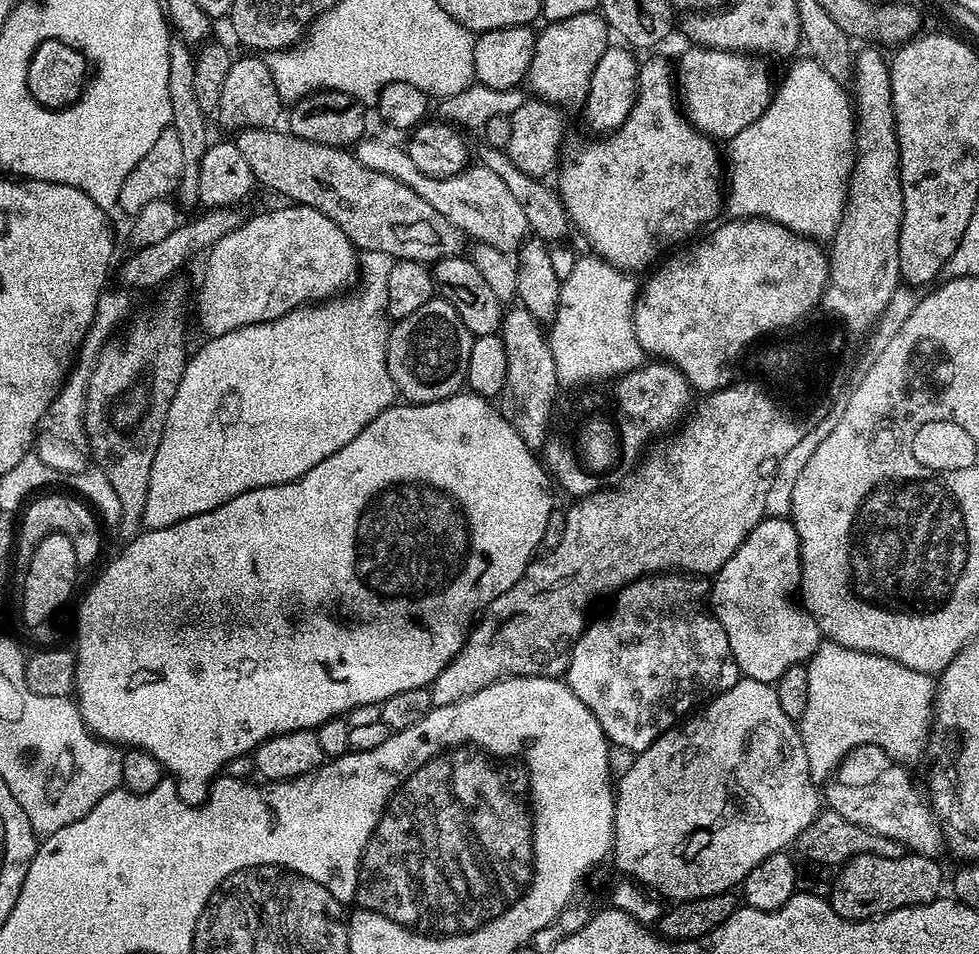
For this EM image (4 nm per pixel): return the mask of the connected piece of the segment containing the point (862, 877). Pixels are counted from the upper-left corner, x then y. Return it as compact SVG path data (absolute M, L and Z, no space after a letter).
M867 852L855 856L835 873L830 893L832 909L844 920L870 920L899 908L928 904L941 895L940 868L936 863L931 856L915 854L882 858Z

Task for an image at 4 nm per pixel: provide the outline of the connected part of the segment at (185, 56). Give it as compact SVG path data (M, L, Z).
M179 38L169 39L168 42L168 65L170 66L170 78L168 79L168 101L172 111L170 127L176 131L182 142L182 174L180 175L180 187L178 200L181 205L200 204L198 194L198 170L202 162L202 154L206 154L210 143L208 137L209 117L202 112L197 103L197 94L194 91L194 72L196 57L189 45Z

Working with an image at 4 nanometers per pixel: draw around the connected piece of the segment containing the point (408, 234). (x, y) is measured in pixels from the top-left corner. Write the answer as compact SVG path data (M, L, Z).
M279 127L239 129L239 131L235 133L234 142L238 146L238 151L241 152L242 158L246 158L246 163L250 166L257 185L263 186L263 184L265 184L270 191L277 192L280 196L285 196L285 201L294 204L305 204L314 210L318 210L322 214L326 214L326 218L330 218L330 222L337 224L342 230L342 234L346 234L348 241L359 249L360 252L381 252L382 254L392 257L393 261L417 260L419 264L431 266L438 260L445 260L448 256L459 256L465 251L464 243L466 243L466 237L464 233L460 231L458 226L454 226L454 222L450 222L450 218L446 218L446 214L434 210L434 206L430 206L430 202L426 202L426 198L414 194L414 190L410 190L410 186L406 186L386 174L378 174L374 170L362 166L362 162L358 162L356 155L349 151L348 148L335 148L334 146L326 146L318 142L306 142L306 138L298 138L292 135L291 132L281 130Z

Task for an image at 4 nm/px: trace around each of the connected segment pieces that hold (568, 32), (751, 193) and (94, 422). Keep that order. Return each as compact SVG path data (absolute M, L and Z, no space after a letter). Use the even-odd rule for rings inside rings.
M599 11L587 12L586 14L574 14L574 18L566 18L565 20L554 20L543 25L544 29L539 29L536 45L534 46L534 58L530 62L530 70L528 71L528 78L526 81L527 87L532 87L539 99L545 100L548 104L554 104L559 106L561 109L569 110L577 104L577 106L583 105L588 99L588 91L590 90L590 78L594 74L594 66L598 66L598 58L602 58L602 54L605 50L610 47L610 29L607 22L604 20L603 15Z
M813 58L800 60L784 76L784 81L779 81L768 108L746 130L742 130L737 136L732 137L726 148L726 212L732 218L763 218L781 224L783 228L789 228L799 236L807 236L817 242L831 241L832 236L838 230L840 219L844 213L844 204L848 201L848 179L852 177L852 169L856 163L856 122L854 119L854 104L850 99L846 88L839 85Z
M169 283L159 293L159 300L154 301L136 321L133 319L123 329L124 340L117 339L100 349L100 355L97 356L96 365L92 367L88 379L88 397L84 411L88 447L91 449L90 456L95 467L103 471L106 478L113 483L119 501L122 502L118 533L124 542L139 536L142 531L150 466L154 466L154 454L158 454L158 442L162 438L166 414L170 410L174 390L178 390L178 382L190 355L190 348L184 345L184 335L188 332L188 324L184 321L184 288L174 283Z

